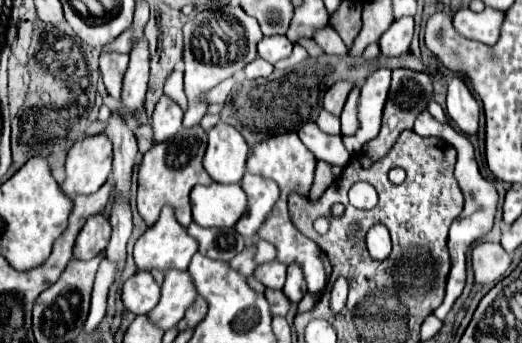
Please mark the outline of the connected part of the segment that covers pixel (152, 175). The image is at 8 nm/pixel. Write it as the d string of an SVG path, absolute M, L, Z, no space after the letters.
M201 126L193 128L181 128L171 140L153 144L139 164L139 190L137 190L137 208L143 220L153 226L159 218L159 212L165 204L175 208L177 220L187 228L191 218L191 206L189 206L189 192L197 184L211 184L213 180L203 168L203 154L207 148L207 132Z

